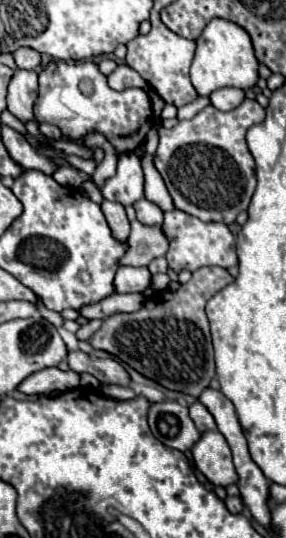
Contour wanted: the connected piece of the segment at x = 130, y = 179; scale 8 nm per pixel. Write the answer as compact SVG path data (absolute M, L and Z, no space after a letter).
M122 153L118 157L118 171L112 179L108 179L100 193L108 201L118 201L122 205L134 205L144 197L144 177L140 167L140 157L132 153Z

